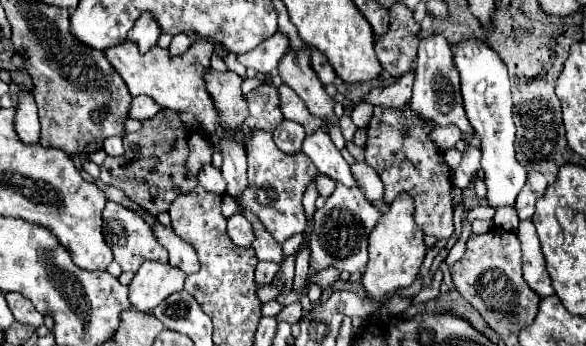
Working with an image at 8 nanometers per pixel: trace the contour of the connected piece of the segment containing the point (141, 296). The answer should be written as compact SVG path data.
M143 263L129 285L133 307L139 311L155 309L165 297L183 289L185 277L187 275L179 267L173 267L169 263Z

